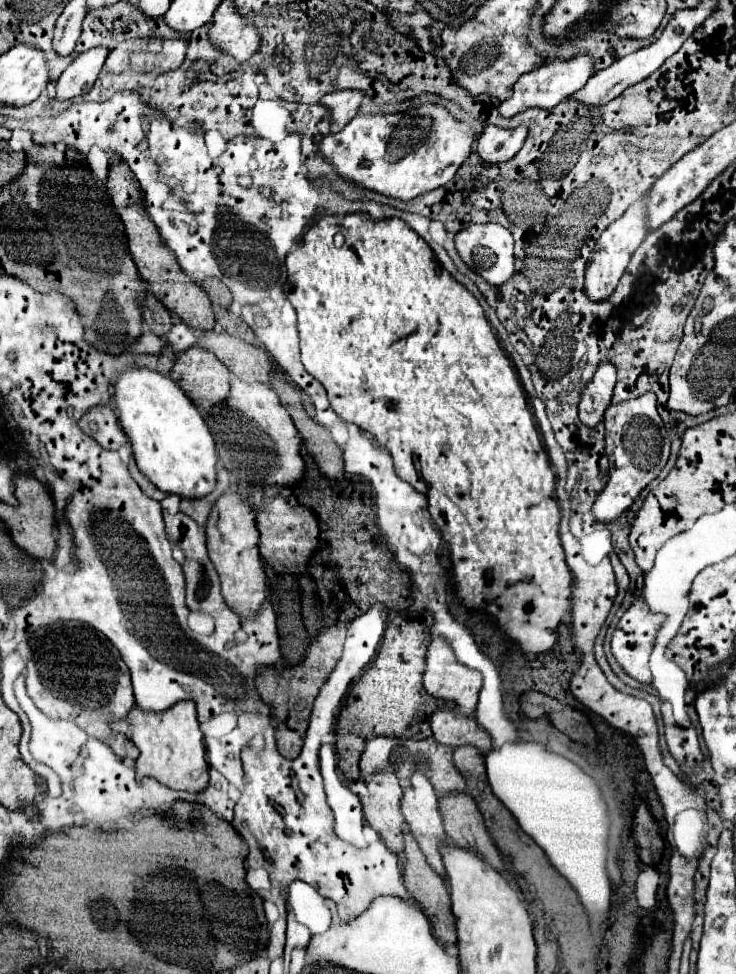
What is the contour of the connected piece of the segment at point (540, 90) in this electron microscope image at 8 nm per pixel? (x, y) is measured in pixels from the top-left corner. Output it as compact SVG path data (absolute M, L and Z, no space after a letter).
M581 54L581 56L577 56L577 58L569 60L569 62L543 64L537 70L523 74L515 82L513 96L499 106L499 114L503 118L513 118L515 114L525 112L527 108L543 108L543 110L549 110L549 108L557 106L561 100L569 98L575 90L583 88L587 84L587 80L591 78L591 72L595 72L595 70L593 70L593 62L591 62L591 56L589 54Z

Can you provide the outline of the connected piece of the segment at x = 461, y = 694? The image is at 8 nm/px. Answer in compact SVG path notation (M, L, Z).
M435 638L429 644L427 650L427 668L423 674L423 686L425 690L439 700L451 700L459 706L459 710L467 716L471 716L477 708L477 698L479 698L479 690L481 690L483 678L477 670L467 670L467 666L455 662L455 654L451 650L451 646L447 646L447 642L443 642L443 638Z

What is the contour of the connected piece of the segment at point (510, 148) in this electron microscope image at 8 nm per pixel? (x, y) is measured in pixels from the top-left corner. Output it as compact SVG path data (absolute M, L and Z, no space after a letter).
M485 126L485 130L477 140L477 156L485 164L507 162L521 150L525 138L527 138L527 126L519 126L513 130Z

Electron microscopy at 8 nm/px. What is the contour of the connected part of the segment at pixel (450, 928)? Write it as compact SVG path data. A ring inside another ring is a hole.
M405 832L405 876L403 876L403 880L405 880L407 892L415 898L417 904L421 904L425 916L429 918L429 922L433 926L435 938L443 946L455 944L457 942L457 936L455 936L455 918L453 918L453 912L451 912L451 898L449 898L449 892L447 892L447 886L445 886L443 878L439 878L439 874L435 874L431 870L431 866L423 858L423 852L419 850L415 838L409 832Z

